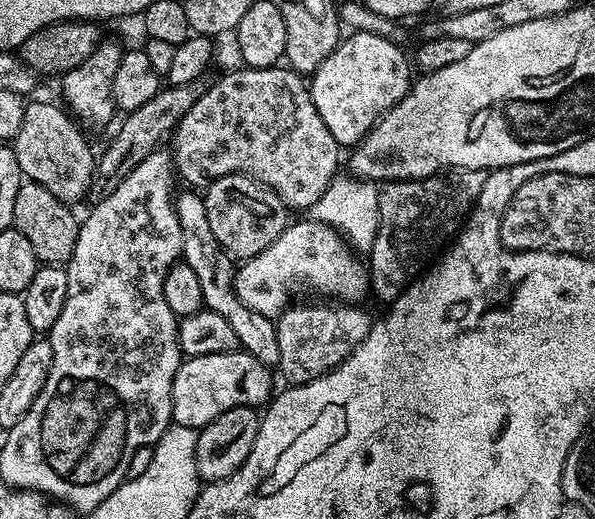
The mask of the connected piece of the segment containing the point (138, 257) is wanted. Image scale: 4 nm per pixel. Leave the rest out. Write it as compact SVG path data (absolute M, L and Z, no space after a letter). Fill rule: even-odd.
M156 150L149 153L145 159L138 161L134 165L135 168L112 192L108 191L102 199L95 205L87 216L87 221L79 224L79 233L75 239L73 252L70 260L65 265L67 274L67 289L65 290L65 300L61 306L61 312L57 318L57 322L53 322L49 333L49 343L51 346L51 365L49 366L49 374L47 381L43 383L43 389L37 394L37 398L31 404L27 415L22 417L23 436L27 440L18 441L18 455L24 461L31 461L34 468L41 466L51 466L57 462L63 462L65 458L69 458L73 452L81 452L83 446L103 446L103 440L115 450L123 454L123 446L127 446L127 436L129 436L129 444L135 453L153 446L161 438L161 434L172 423L171 418L171 383L175 377L181 363L180 357L175 357L175 324L177 324L176 316L171 313L169 306L163 297L163 274L164 271L171 267L180 259L183 243L181 242L181 226L177 222L175 214L175 206L173 203L173 191L171 192L171 176L173 180L173 157L170 151ZM95 406L99 406L99 412L105 414L105 418L93 418L95 416ZM81 424L87 424L87 428L99 428L99 436L85 436L85 430Z

